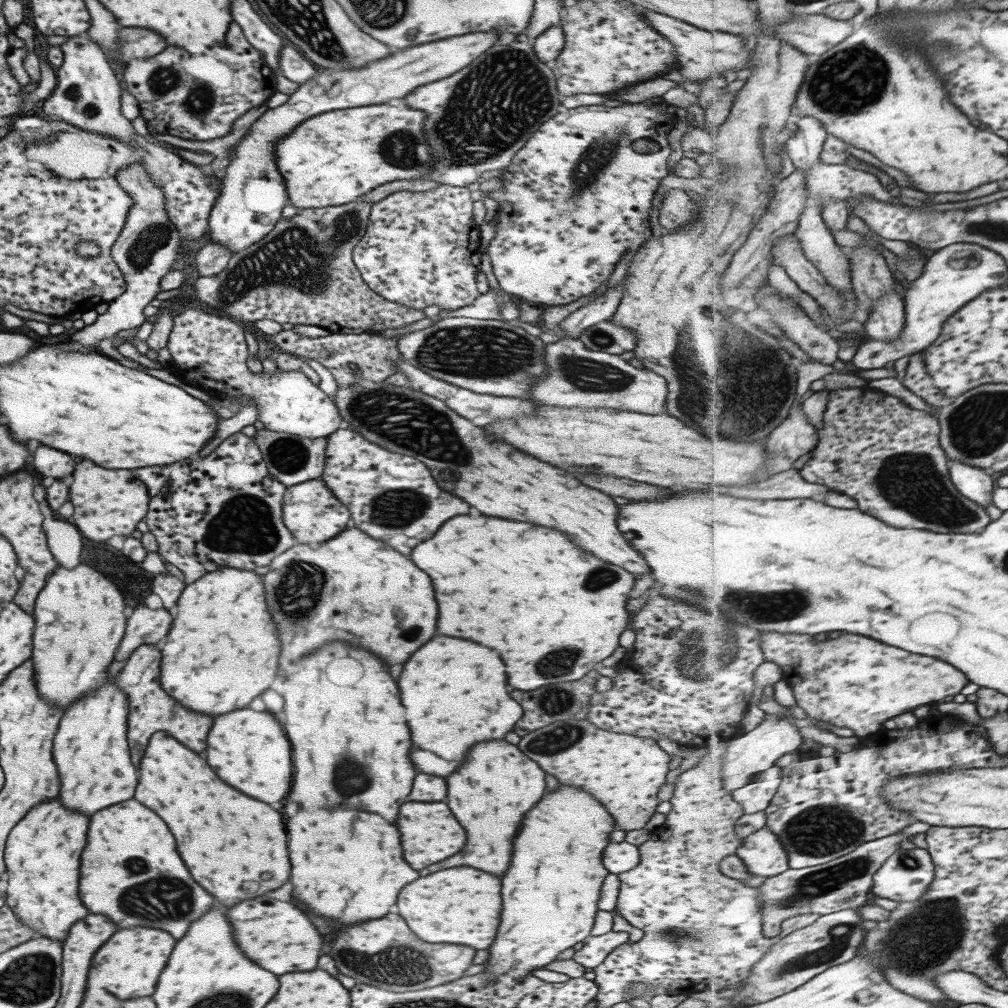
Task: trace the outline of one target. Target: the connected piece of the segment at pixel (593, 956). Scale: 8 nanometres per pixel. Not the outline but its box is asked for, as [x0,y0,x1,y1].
[572,931,629,968]

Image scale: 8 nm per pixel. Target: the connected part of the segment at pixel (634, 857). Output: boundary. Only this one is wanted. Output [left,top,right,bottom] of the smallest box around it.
[601,841,640,875]

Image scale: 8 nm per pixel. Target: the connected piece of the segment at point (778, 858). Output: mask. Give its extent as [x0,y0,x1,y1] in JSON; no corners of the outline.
[735,826,790,878]

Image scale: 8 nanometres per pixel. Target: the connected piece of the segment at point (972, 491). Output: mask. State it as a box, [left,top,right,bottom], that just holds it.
[950,462,997,508]

